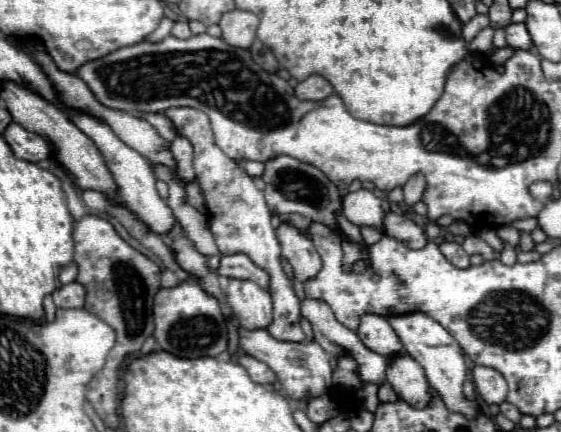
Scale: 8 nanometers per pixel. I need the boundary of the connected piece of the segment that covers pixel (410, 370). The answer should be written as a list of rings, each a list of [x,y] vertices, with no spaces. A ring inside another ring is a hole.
[[[399,352],[389,358],[385,380],[393,386],[399,398],[409,402],[413,408],[425,408],[429,404],[429,384],[423,368],[407,356],[407,352]]]

